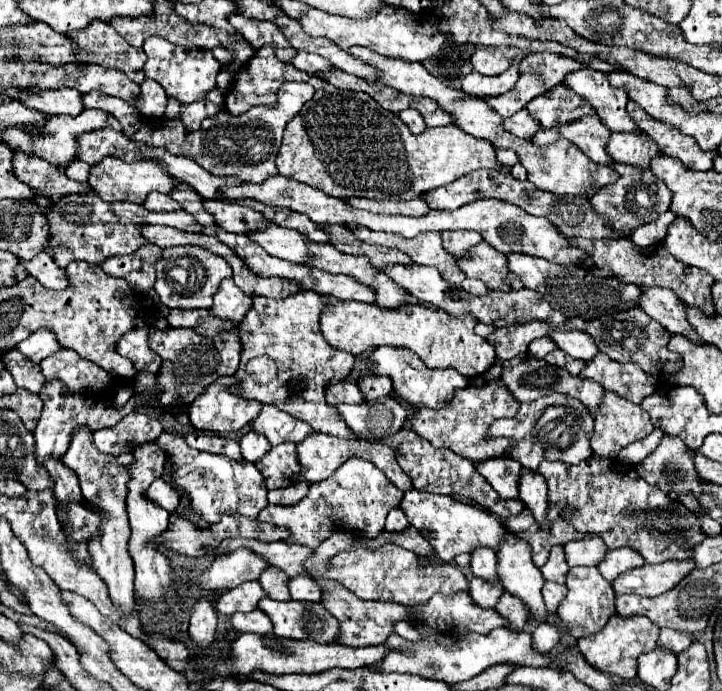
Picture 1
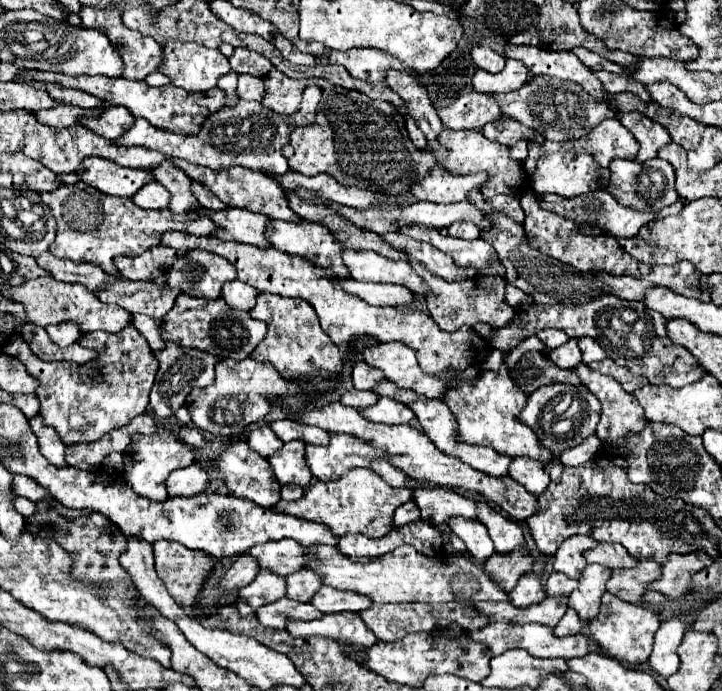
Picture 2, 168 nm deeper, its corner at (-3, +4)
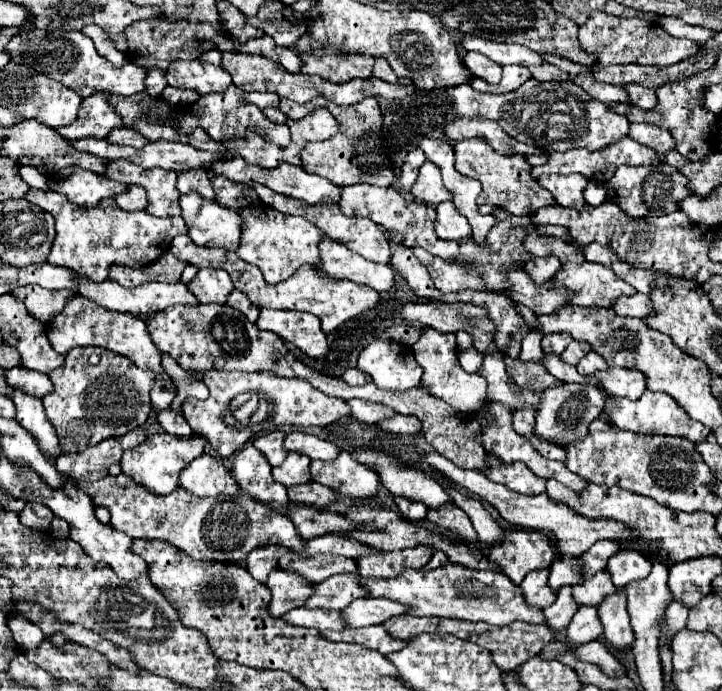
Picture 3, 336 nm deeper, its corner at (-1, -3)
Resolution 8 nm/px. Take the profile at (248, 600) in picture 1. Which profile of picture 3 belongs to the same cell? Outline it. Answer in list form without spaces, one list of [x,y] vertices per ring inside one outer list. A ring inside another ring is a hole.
[[[274,570],[268,576],[266,586],[272,592],[268,612],[276,618],[284,616],[288,610],[304,606],[308,594],[312,594],[312,586],[308,586],[300,574],[284,574],[284,570]]]

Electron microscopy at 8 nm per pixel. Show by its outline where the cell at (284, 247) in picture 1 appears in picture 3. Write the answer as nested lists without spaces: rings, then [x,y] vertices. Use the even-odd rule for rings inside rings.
[[[182,194],[180,206],[182,206],[182,218],[186,220],[188,226],[188,236],[196,242],[196,246],[224,248],[224,250],[236,250],[240,246],[242,218],[238,212],[220,206],[216,200],[202,198],[200,194]]]

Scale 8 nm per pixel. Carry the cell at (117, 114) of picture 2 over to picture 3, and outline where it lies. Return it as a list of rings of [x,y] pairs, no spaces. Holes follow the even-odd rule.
[[[116,128],[116,130],[112,130],[110,136],[108,136],[108,142],[112,142],[112,144],[128,144],[128,146],[134,146],[134,148],[144,148],[148,144],[148,140],[140,132],[132,130],[132,128]]]

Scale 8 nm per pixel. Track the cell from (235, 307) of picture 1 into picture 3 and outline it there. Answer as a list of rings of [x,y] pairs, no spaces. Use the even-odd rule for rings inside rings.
[[[234,290],[234,292],[228,296],[226,304],[232,306],[232,308],[236,308],[236,310],[240,310],[250,322],[256,322],[256,320],[258,320],[258,312],[260,312],[260,308],[252,306],[252,302],[250,302],[240,290]]]

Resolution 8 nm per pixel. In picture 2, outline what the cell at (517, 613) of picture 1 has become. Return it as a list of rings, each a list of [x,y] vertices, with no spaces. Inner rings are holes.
[[[534,573],[522,575],[522,579],[518,579],[516,587],[508,593],[508,599],[514,607],[528,607],[532,603],[540,603],[546,597],[540,579]]]

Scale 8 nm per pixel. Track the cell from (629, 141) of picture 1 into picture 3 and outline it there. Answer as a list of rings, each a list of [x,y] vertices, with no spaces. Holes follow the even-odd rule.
[[[632,124],[630,126],[630,138],[634,138],[636,142],[650,146],[658,152],[660,160],[666,158],[666,152],[672,150],[676,146],[672,134],[660,126],[652,126],[652,124]]]

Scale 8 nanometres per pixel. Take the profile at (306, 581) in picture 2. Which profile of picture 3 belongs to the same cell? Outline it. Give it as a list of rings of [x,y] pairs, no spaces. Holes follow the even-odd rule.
[[[338,574],[314,586],[312,598],[308,598],[306,608],[326,608],[344,610],[352,600],[368,596],[360,584],[360,574]]]

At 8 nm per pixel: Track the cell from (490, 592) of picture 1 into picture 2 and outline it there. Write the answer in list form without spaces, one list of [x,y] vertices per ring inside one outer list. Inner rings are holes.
[[[526,549],[512,551],[508,555],[494,553],[484,563],[484,571],[502,587],[502,591],[510,591],[520,579],[520,575],[532,571],[532,563],[534,561],[530,559],[530,553]]]

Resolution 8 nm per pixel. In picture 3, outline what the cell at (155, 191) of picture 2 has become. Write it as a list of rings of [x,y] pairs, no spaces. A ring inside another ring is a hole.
[[[128,184],[128,190],[124,194],[120,194],[120,196],[116,196],[114,200],[126,212],[136,212],[136,210],[146,208],[146,192],[140,186]]]

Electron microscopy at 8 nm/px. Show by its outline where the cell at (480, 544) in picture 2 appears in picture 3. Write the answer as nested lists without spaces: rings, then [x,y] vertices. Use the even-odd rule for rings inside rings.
[[[454,504],[452,506],[438,506],[436,510],[428,510],[426,518],[430,522],[434,522],[436,526],[450,528],[454,534],[458,534],[466,542],[476,542],[476,532],[472,528],[468,514],[464,514],[464,510],[460,510]]]

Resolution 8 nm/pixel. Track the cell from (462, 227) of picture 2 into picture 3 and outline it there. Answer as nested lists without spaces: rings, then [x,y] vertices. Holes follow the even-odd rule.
[[[452,202],[438,204],[436,212],[438,212],[438,216],[436,216],[436,222],[434,222],[434,230],[436,230],[438,238],[442,238],[442,240],[462,240],[462,238],[472,234],[468,220],[462,214],[458,214],[458,210]]]

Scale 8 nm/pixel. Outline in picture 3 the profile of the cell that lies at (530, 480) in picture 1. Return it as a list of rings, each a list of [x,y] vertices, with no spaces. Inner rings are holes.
[[[486,454],[488,470],[480,470],[492,482],[500,482],[510,490],[520,494],[542,494],[546,490],[546,480],[538,478],[526,464],[504,464],[494,454]]]

